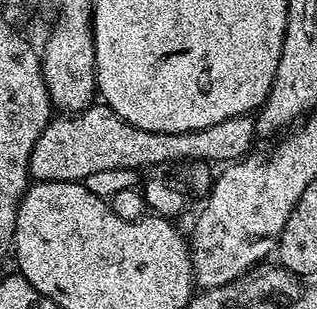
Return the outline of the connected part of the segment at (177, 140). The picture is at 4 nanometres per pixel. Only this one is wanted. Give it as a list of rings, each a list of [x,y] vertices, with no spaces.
[[[97,101],[82,111],[50,118],[43,133],[39,133],[39,141],[35,141],[31,149],[29,178],[38,183],[80,183],[91,173],[120,167],[137,171],[141,167],[161,167],[164,163],[228,165],[244,160],[254,150],[256,135],[257,124],[252,114],[218,121],[215,125],[207,125],[207,129],[195,129],[191,133],[151,133],[125,123],[104,102]]]

